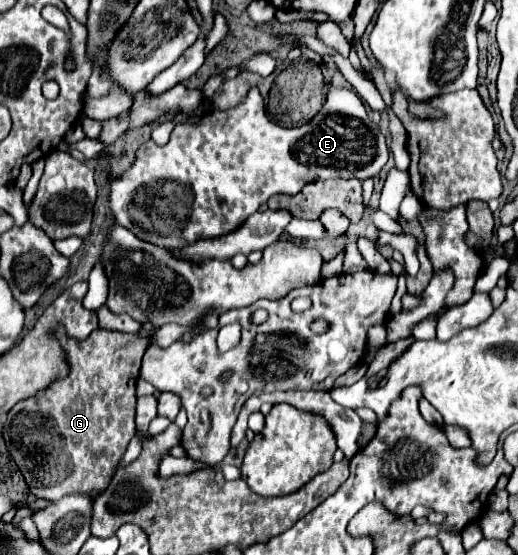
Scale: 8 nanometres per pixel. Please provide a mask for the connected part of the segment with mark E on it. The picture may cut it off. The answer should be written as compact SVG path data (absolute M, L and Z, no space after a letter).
M330 86L328 90L328 98L326 98L326 104L322 106L322 110L310 120L306 122L304 126L298 126L298 128L282 128L282 126L276 126L274 122L270 122L270 118L266 116L264 112L264 100L262 96L258 94L258 88L250 88L246 98L236 106L236 108L228 108L228 110L212 110L208 112L206 116L202 116L202 120L198 124L178 124L174 130L172 130L172 136L168 140L168 144L164 146L158 146L156 142L148 140L144 142L138 150L136 150L136 160L132 162L132 166L122 172L118 178L110 178L110 210L114 214L114 220L132 230L138 238L146 240L146 242L152 242L154 246L160 246L160 248L182 248L186 244L192 244L200 238L218 238L218 236L224 236L224 234L230 234L232 230L236 230L236 226L240 226L240 222L246 222L250 218L250 214L254 214L262 204L268 202L270 196L274 194L298 194L304 184L308 182L314 182L314 180L328 180L328 178L358 178L358 180L366 180L366 178L372 178L380 172L380 168L386 164L388 160L388 146L386 146L386 138L382 136L382 132L376 128L376 124L370 120L362 100L358 98L358 94L354 90L338 90L334 86Z

